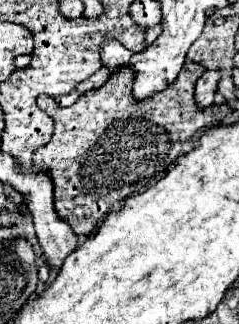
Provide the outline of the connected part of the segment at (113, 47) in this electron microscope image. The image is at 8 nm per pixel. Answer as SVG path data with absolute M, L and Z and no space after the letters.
M105 40L101 44L101 60L103 60L103 66L109 68L111 72L123 68L123 66L129 66L129 60L131 60L131 50L127 50L125 46L121 46L117 40Z

